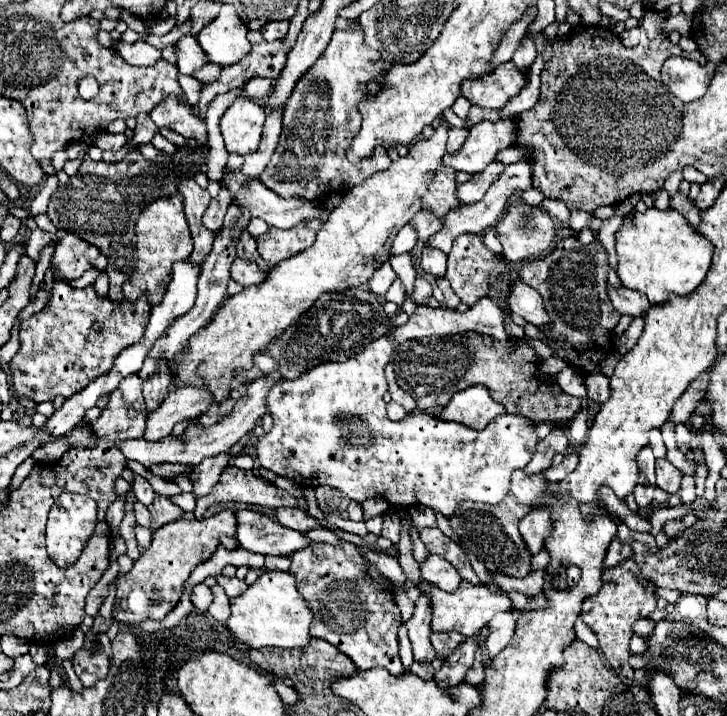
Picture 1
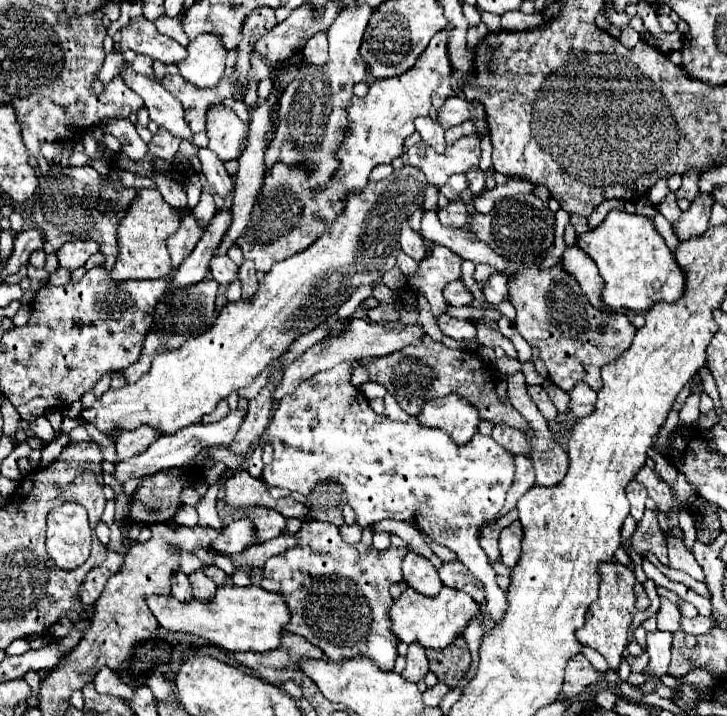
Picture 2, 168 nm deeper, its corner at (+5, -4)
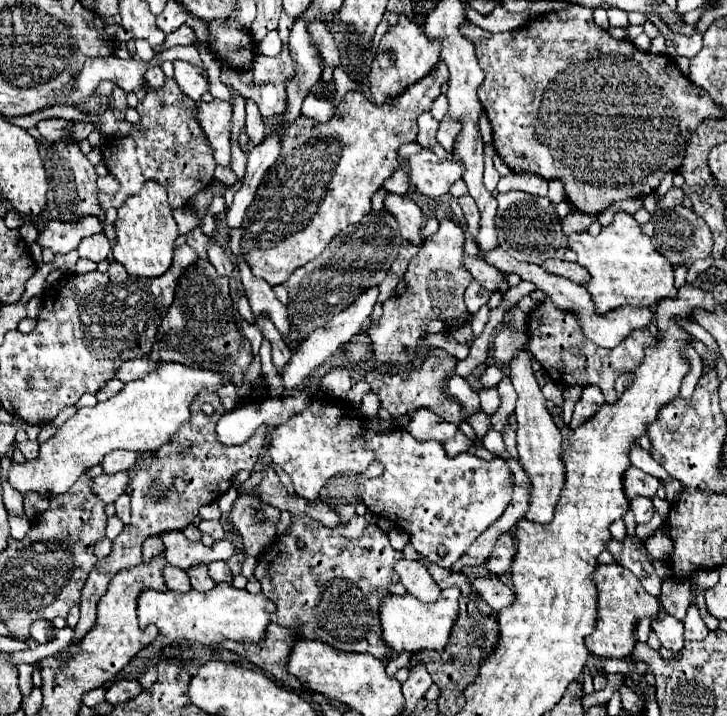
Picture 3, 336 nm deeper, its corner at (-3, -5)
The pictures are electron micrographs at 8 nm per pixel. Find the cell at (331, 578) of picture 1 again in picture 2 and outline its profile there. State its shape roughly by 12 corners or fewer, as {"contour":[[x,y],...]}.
{"contour":[[308,520],[262,588],[332,662],[392,670],[390,586],[408,548]]}

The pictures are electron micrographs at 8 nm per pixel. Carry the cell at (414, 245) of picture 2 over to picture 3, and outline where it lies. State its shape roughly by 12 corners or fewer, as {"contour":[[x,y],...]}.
{"contour":[[388,193],[384,209],[400,235],[422,247],[422,211],[406,195]]}

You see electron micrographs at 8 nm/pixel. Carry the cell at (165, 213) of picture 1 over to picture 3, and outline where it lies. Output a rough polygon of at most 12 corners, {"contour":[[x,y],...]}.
{"contour":[[164,185],[118,209],[112,257],[130,275],[170,269],[178,227]]}

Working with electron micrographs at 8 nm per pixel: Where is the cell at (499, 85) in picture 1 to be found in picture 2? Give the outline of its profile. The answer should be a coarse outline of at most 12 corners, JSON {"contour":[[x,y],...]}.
{"contour":[[448,98],[438,122],[444,128],[486,120],[480,100]]}

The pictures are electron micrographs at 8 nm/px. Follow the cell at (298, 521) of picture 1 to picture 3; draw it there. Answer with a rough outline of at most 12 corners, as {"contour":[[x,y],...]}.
{"contour":[[250,493],[230,511],[248,557],[276,537],[280,511]]}

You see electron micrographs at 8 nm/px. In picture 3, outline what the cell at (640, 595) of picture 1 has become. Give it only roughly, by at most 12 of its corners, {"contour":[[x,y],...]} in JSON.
{"contour":[[622,565],[592,573],[598,619],[586,647],[626,659],[660,603]]}

